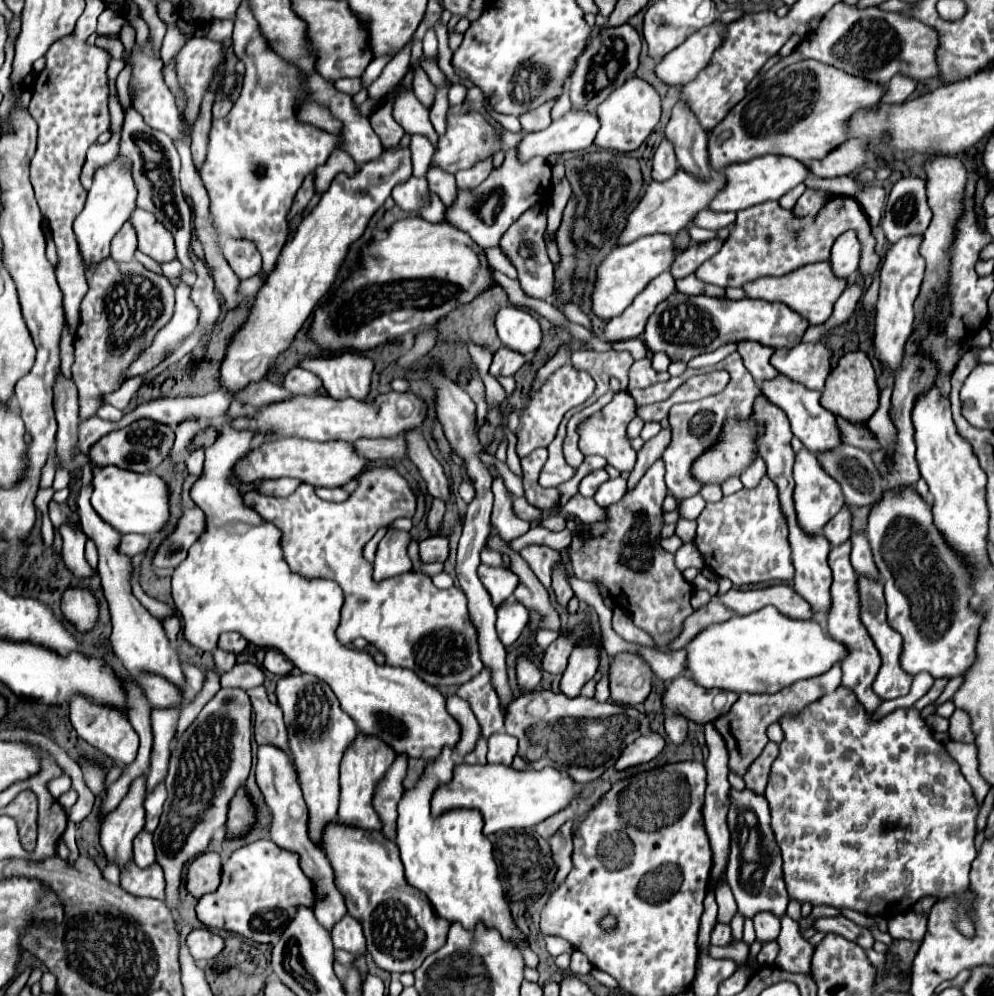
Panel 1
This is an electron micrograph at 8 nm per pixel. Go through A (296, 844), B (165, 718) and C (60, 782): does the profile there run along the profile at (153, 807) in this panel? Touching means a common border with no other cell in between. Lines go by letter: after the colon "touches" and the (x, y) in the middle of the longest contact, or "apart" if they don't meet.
A: apart
B: touches (155, 785)
C: apart

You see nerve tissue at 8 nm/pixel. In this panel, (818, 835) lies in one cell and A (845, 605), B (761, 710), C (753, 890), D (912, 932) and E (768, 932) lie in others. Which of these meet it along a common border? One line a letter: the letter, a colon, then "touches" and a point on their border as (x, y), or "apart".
A: touches (856, 699)
B: touches (809, 704)
C: touches (777, 846)
D: touches (899, 912)
E: apart

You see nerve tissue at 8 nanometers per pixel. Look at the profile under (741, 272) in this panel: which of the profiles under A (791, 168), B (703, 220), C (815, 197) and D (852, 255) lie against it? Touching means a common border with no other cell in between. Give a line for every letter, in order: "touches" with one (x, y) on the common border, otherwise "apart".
A: touches (756, 204)
B: touches (734, 220)
C: touches (810, 214)
D: touches (856, 239)

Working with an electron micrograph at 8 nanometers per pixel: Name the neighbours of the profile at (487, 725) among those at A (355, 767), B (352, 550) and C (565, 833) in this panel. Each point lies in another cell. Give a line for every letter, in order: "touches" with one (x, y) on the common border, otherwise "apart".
A: apart
B: touches (471, 677)
C: apart

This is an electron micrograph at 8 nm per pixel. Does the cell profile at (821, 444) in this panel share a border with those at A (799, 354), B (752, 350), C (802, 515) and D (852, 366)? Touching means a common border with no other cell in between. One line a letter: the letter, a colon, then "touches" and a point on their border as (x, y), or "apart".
A: touches (800, 383)
B: touches (770, 379)
C: touches (810, 451)
D: touches (825, 408)

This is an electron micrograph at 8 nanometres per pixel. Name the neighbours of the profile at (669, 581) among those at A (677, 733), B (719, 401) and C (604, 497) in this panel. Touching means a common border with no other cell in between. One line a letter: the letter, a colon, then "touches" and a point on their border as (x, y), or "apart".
A: apart
B: touches (664, 476)
C: touches (619, 501)

